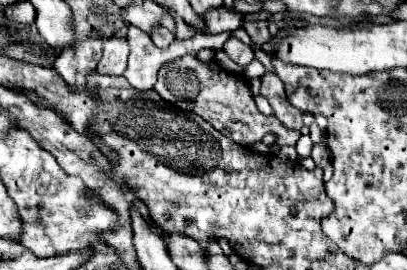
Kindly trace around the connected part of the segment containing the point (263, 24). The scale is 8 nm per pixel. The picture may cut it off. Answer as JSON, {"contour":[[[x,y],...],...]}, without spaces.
{"contour":[[[259,20],[259,22],[245,22],[243,28],[247,30],[247,34],[251,36],[251,40],[259,46],[263,46],[265,42],[271,40],[271,34],[267,30],[267,20]]]}

